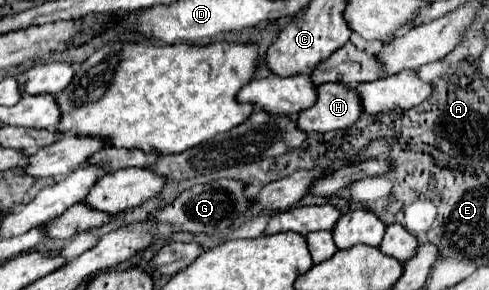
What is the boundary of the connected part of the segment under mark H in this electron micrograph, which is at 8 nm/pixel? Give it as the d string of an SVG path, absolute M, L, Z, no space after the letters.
M322 84L312 108L298 114L298 126L304 132L330 132L350 128L364 114L360 94L352 86Z

